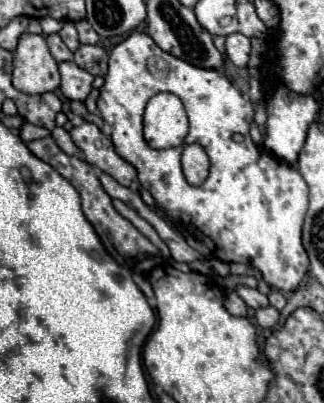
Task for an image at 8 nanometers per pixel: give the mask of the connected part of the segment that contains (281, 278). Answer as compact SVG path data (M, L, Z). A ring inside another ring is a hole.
M134 30L126 40L122 40L118 46L110 52L110 68L104 78L104 86L100 88L98 96L98 108L104 118L114 130L112 142L116 146L116 152L128 160L136 170L142 186L152 192L156 202L168 210L168 218L180 220L186 224L188 230L192 230L194 238L206 244L216 258L224 262L240 262L246 266L254 266L262 272L264 282L268 282L270 288L292 292L300 286L302 278L308 272L308 254L302 246L302 222L308 208L308 186L304 178L298 174L298 170L290 168L288 162L280 162L278 158L268 158L266 152L260 152L260 148L254 148L254 142L248 134L250 122L254 120L254 104L244 100L242 94L236 90L236 86L226 78L226 74L220 68L198 68L192 66L156 46L156 42L144 34ZM158 92L172 92L176 94L186 108L188 120L190 120L190 132L182 146L166 148L166 150L152 150L142 138L142 114L146 102L158 94ZM240 132L246 140L240 144L232 140L232 136ZM188 144L200 144L208 158L210 158L210 172L202 186L190 186L182 174L180 154L184 146Z

